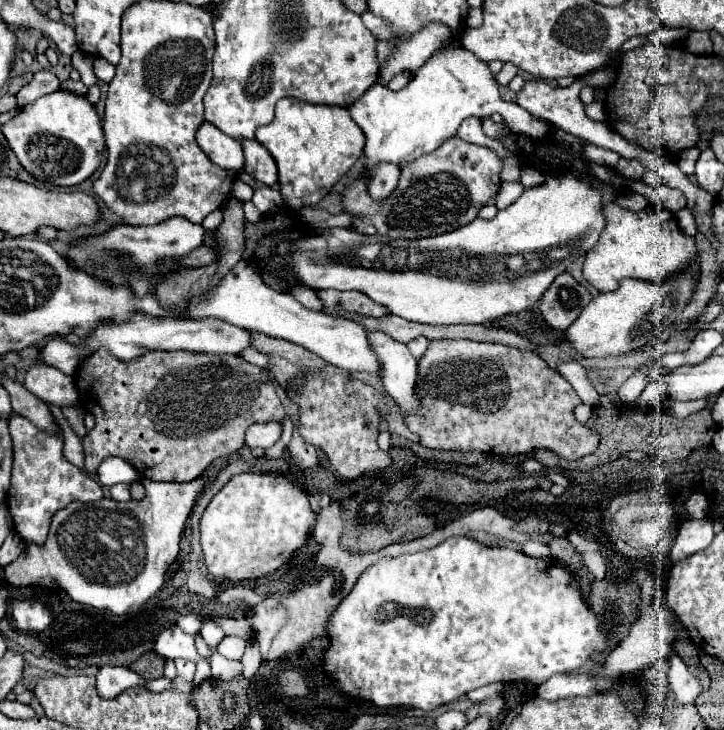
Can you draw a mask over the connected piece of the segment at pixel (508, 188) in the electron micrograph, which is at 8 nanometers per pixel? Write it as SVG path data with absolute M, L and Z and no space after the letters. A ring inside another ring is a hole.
M502 182L500 192L496 196L496 208L506 208L506 206L514 204L522 192L524 192L524 186L520 182L510 182L510 184Z

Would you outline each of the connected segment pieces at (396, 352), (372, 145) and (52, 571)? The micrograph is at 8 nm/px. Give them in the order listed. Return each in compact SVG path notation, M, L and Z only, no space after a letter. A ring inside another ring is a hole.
M368 330L368 342L376 352L380 364L380 380L386 392L396 400L404 414L418 408L416 398L416 374L418 364L404 342L394 340L390 334L380 330Z
M464 46L436 52L402 90L392 92L382 84L374 84L374 88L368 88L350 106L352 120L366 136L366 164L362 168L362 176L370 180L374 166L380 160L402 166L426 152L434 152L434 148L456 134L462 120L470 116L482 118L494 112L500 112L506 118L512 132L522 132L536 140L550 134L548 122L542 122L518 104L504 102L500 98L498 84L488 68L488 62L478 60L474 52Z
M200 476L192 482L152 482L152 480L142 480L144 488L146 488L146 498L144 500L130 500L130 502L116 502L116 500L110 500L110 498L102 498L98 502L74 502L74 504L68 504L66 508L58 510L52 518L52 528L50 528L50 534L48 534L48 540L46 544L40 548L40 546L34 546L34 544L28 544L24 546L22 554L4 568L4 580L12 586L44 586L44 588L52 588L52 584L56 582L74 602L80 602L80 604L86 604L90 608L98 608L98 610L110 610L112 614L130 614L130 612L138 612L140 606L152 598L164 584L164 578L166 578L166 572L168 568L172 566L172 562L176 560L178 556L178 544L180 544L180 534L182 534L182 528L184 528L184 522L196 502L196 496L202 492L204 484L206 484L206 478Z

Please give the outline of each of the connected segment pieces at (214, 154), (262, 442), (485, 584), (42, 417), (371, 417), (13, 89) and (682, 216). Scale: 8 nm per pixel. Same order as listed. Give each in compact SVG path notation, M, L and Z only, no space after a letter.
M204 122L198 128L198 144L206 152L206 156L210 156L210 160L220 168L242 172L244 168L242 144L214 128L214 124Z
M254 424L246 430L246 448L270 448L282 434L280 424Z
M452 536L444 540L442 544L422 550L416 554L404 554L404 556L386 556L380 558L376 564L368 566L356 580L350 594L332 610L328 622L326 622L326 636L330 640L328 648L324 650L324 670L328 674L328 680L346 696L354 700L366 700L376 704L378 708L396 708L396 706L412 706L422 710L434 710L442 704L454 702L456 698L468 694L470 690L492 684L492 682L516 682L526 680L532 684L542 684L550 676L558 672L576 672L594 652L602 652L606 648L606 638L602 636L598 628L598 620L594 612L584 602L578 584L574 576L564 570L558 560L554 558L532 558L522 552L510 550L510 548L488 548L472 538L466 536Z
M4 374L2 376L2 386L10 394L12 410L16 414L32 420L32 424L38 424L38 428L58 428L52 412L48 410L48 406L42 404L42 400L38 400L32 392L28 392L20 382L16 382L16 380L12 380Z
M254 332L252 346L270 356L270 372L286 390L290 400L298 406L300 436L308 444L322 448L340 476L358 478L372 470L384 470L391 464L391 455L378 448L377 438L380 420L394 400L386 402L384 394L374 386L350 378L346 370L328 364L318 354L308 352L298 344Z
M31 72L15 77L9 85L8 93L12 95L16 95L19 92L19 90L23 86L30 83L32 79L33 79L33 73Z
M684 208L684 210L676 212L676 216L678 216L678 224L680 224L682 232L686 232L686 234L694 236L694 234L696 234L696 220L694 220L692 212L690 212L688 208Z

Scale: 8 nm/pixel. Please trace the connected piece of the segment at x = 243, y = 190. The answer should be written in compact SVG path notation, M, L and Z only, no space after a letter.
M238 178L238 180L234 180L234 184L232 184L232 192L230 192L230 194L232 194L234 198L240 198L240 200L248 202L248 200L252 198L252 192L254 192L254 190Z

